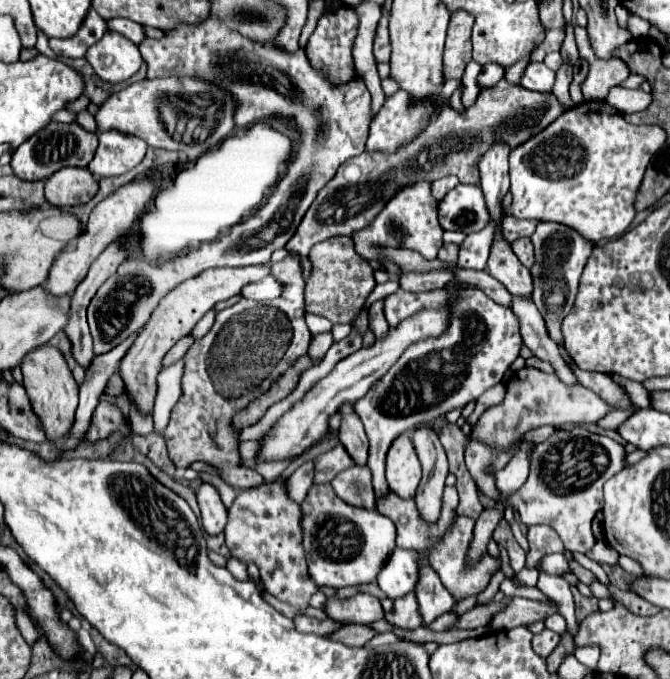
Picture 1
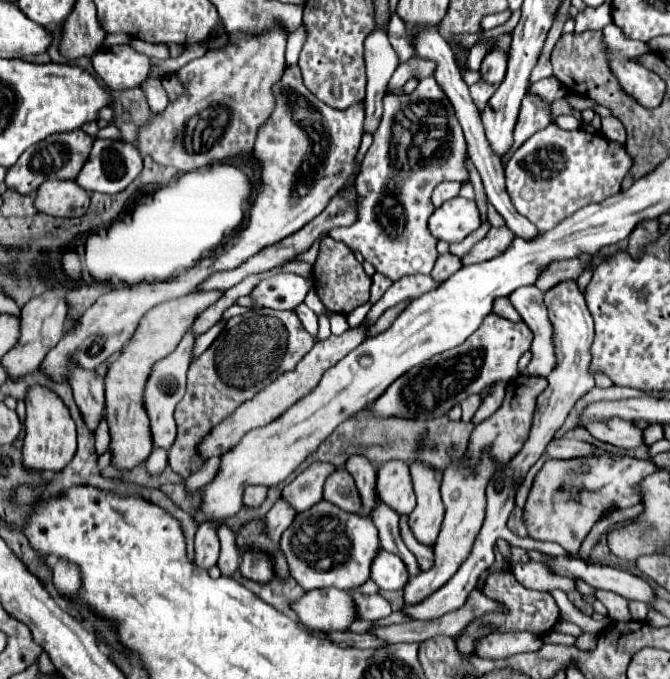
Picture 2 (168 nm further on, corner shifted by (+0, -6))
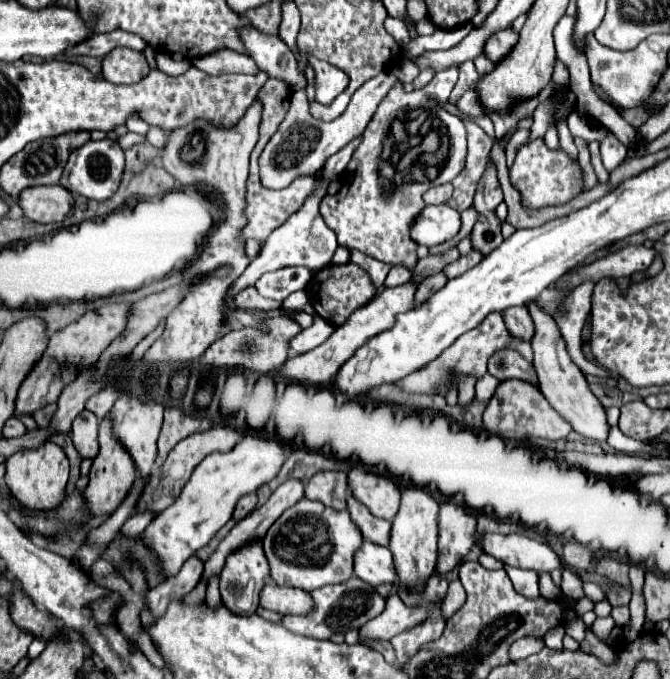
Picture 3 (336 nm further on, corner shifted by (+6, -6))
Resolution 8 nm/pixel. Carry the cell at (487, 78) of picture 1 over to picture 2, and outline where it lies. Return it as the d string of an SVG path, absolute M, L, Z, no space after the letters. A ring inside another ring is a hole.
M505 49L489 51L481 65L481 77L489 83L501 83L507 73L507 57L509 53Z

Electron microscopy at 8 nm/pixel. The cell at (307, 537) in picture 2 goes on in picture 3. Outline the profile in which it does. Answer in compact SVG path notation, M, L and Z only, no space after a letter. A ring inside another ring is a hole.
M301 499L289 507L263 537L263 549L271 565L271 579L277 585L315 591L323 585L335 585L351 579L355 551L363 535L351 521L349 511L335 511L319 501Z

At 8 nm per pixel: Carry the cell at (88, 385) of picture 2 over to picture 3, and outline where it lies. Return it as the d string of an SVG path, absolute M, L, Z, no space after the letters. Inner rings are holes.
M87 409L79 413L79 419L75 419L75 423L71 427L71 437L73 437L73 443L83 457L97 455L97 451L99 451L97 429L99 429L99 419Z

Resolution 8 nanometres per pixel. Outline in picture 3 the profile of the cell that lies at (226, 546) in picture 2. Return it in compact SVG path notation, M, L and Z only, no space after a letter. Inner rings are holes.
M213 575L209 579L209 587L206 590L205 601L210 607L218 607L221 605L221 595L219 591L219 575Z

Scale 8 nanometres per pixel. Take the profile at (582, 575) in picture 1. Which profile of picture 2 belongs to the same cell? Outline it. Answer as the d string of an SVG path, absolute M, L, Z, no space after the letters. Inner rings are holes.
M597 591L595 597L609 609L609 619L611 621L629 621L631 613L629 613L629 601L625 597L621 597L619 593L613 591Z

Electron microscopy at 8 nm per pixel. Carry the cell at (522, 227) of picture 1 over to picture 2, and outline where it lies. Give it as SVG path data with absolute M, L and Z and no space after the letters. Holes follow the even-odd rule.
M507 227L501 229L489 229L489 233L485 235L483 241L479 241L463 259L463 265L473 265L473 263L481 263L481 261L489 261L497 255L501 255L505 251L505 247L509 247L509 243L513 241L513 233Z

